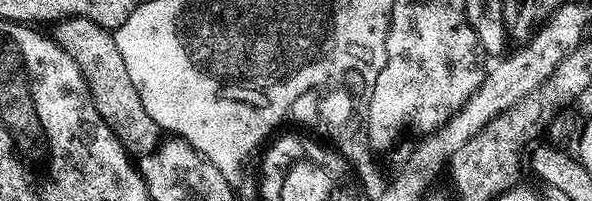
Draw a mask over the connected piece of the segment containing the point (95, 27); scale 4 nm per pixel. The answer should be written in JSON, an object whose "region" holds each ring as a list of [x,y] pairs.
{"region":[[[69,17],[59,22],[55,29],[56,44],[62,46],[74,63],[78,63],[98,115],[102,115],[106,127],[114,131],[125,151],[136,159],[155,152],[162,141],[162,130],[154,119],[150,119],[146,107],[142,107],[138,89],[130,80],[130,71],[126,71],[126,63],[122,60],[122,51],[118,51],[115,32],[81,17]]]}

